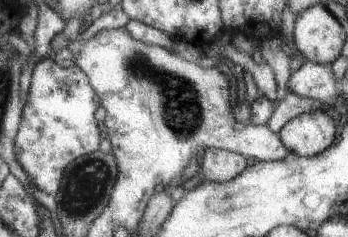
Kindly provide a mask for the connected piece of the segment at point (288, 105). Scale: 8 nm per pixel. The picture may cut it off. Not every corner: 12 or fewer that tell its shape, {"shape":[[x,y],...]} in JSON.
{"shape":[[289,91],[268,125],[279,133],[302,113],[327,111],[327,103]]}

